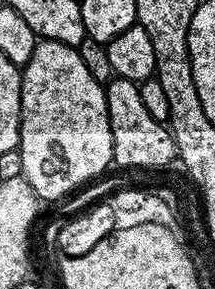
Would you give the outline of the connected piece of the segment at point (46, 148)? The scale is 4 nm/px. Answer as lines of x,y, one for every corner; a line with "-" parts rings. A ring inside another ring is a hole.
38,41
31,60
21,70
21,145
19,147
23,177
35,188
38,199
53,202
76,186
97,178
105,169
110,169
113,160
113,137
111,120
107,116
105,86
97,82
80,58
76,46
62,42

